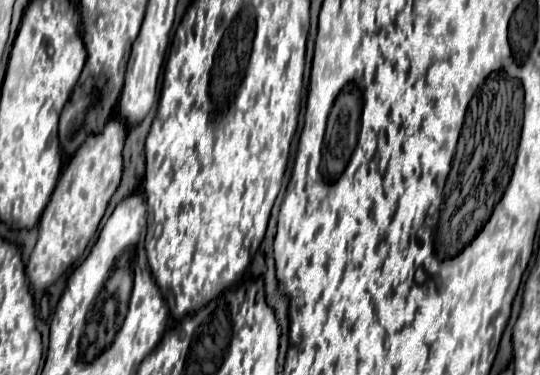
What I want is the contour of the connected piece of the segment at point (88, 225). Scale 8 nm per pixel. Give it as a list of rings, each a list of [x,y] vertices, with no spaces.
[[[113,118],[105,124],[101,134],[91,134],[69,164],[65,164],[57,188],[41,216],[39,240],[27,264],[27,278],[35,290],[45,290],[55,284],[85,254],[107,210],[107,202],[115,194],[121,180],[121,150],[125,144],[125,134],[127,126],[119,118]]]

